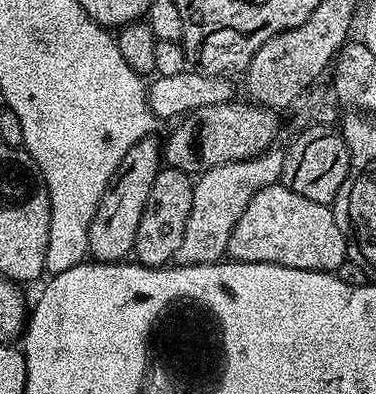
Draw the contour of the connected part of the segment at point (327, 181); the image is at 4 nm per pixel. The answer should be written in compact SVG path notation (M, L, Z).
M310 125L284 151L285 163L282 164L280 181L291 192L307 196L307 200L329 204L337 197L343 180L349 174L349 149L340 129Z

